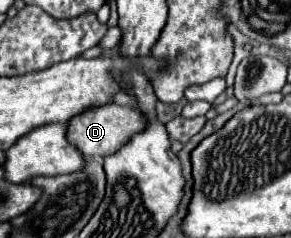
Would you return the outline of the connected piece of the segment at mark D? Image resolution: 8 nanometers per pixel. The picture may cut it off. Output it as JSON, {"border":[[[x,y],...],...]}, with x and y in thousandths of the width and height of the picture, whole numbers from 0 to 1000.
{"border":[[[375,433],[375,441],[333,441],[320,458],[299,458],[244,492],[244,508],[230,508],[230,584],[292,660],[361,660],[395,643],[450,567],[464,567],[491,534],[498,534],[498,500],[485,475],[471,475],[471,458]]]}

